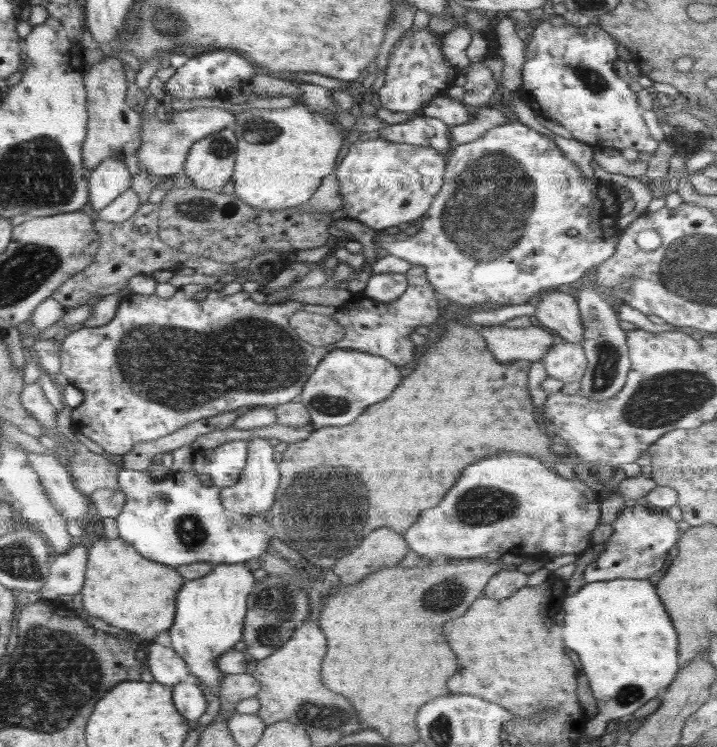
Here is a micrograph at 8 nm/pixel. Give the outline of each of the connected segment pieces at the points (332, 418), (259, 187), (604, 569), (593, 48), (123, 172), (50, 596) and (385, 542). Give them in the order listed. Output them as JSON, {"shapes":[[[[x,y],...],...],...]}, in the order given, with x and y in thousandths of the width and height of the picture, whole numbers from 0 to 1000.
{"shapes":[[[[469,467],[449,479],[413,535],[430,549],[438,574],[483,570],[515,544],[541,533],[561,506],[561,498],[540,479],[503,469]]],[[[418,139],[393,146],[343,145],[329,153],[329,166],[324,166],[322,173],[331,181],[331,209],[322,238],[326,260],[343,273],[365,281],[393,281],[425,272],[449,241],[467,230],[480,185],[463,165]]],[[[877,673],[855,699],[855,714],[847,734],[813,766],[815,779],[837,779],[856,775],[904,775],[926,760],[932,739],[948,720],[944,699],[936,696],[929,683],[904,680],[897,673]]],[[[764,27],[757,28],[752,33],[743,35],[741,37],[739,52],[734,56],[735,80],[731,88],[728,88],[728,114],[722,119],[724,126],[729,137],[736,139],[736,142],[739,142],[739,145],[750,153],[750,155],[775,161],[775,163],[780,163],[784,169],[787,169],[787,171],[795,174],[799,186],[827,195],[830,201],[858,199],[859,202],[868,203],[872,199],[883,199],[890,202],[894,209],[908,207],[915,202],[919,190],[915,190],[915,187],[909,185],[907,177],[904,175],[904,170],[901,170],[901,165],[895,158],[897,147],[890,139],[890,127],[879,119],[877,112],[870,110],[856,92],[856,83],[863,80],[862,68],[859,68],[858,64],[858,56],[859,54],[851,50],[842,40],[838,40],[828,27],[820,35],[815,35],[815,37],[803,37],[803,35],[796,35],[794,32],[791,32],[791,35],[777,37],[775,35],[766,32]]],[[[153,210],[126,229],[123,241],[127,249],[127,270],[123,280],[130,285],[145,280],[151,272],[181,253],[185,234],[172,214]]],[[[106,724],[95,740],[74,744],[64,782],[53,790],[54,803],[81,803],[82,798],[109,795],[120,776],[121,736]]],[[[520,710],[506,726],[463,759],[474,782],[492,783],[533,759],[548,759],[570,739],[562,715],[550,710]]]]}

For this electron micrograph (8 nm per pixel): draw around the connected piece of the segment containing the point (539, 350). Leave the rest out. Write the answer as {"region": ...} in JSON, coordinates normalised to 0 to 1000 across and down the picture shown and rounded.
{"region":[[[750,432],[728,439],[703,435],[667,438],[675,450],[681,469],[692,482],[702,485],[732,482],[755,483],[770,465],[770,447]]]}

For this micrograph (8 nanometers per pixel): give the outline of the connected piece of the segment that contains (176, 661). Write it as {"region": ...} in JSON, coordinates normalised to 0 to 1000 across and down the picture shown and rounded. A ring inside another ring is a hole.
{"region":[[[208,859],[201,862],[205,874],[202,893],[209,897],[216,912],[237,920],[266,912],[259,886],[238,866]]]}

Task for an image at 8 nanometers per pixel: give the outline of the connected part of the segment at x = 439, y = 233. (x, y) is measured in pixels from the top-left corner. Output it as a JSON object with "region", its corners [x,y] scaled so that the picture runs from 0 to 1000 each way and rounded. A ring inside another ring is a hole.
{"region":[[[714,162],[703,165],[692,171],[686,171],[678,177],[671,185],[642,193],[629,202],[622,210],[622,222],[619,226],[619,245],[611,256],[611,261],[605,264],[603,274],[597,277],[597,282],[587,292],[586,308],[565,323],[545,321],[545,317],[527,313],[522,319],[523,332],[531,335],[538,332],[544,341],[568,348],[575,355],[589,355],[594,360],[596,375],[607,387],[612,400],[618,404],[636,404],[642,412],[657,412],[658,415],[668,414],[675,407],[686,407],[692,404],[692,410],[720,410],[721,407],[735,406],[742,396],[753,394],[755,388],[766,391],[775,390],[778,384],[787,383],[812,373],[827,359],[848,348],[858,337],[865,323],[865,307],[859,303],[859,292],[865,281],[865,270],[859,265],[859,260],[854,257],[854,245],[847,241],[826,236],[819,238],[806,228],[806,222],[787,209],[773,187],[753,179],[748,174],[739,173],[738,169],[728,166],[725,162]],[[795,308],[806,308],[803,316],[795,316]]]}

